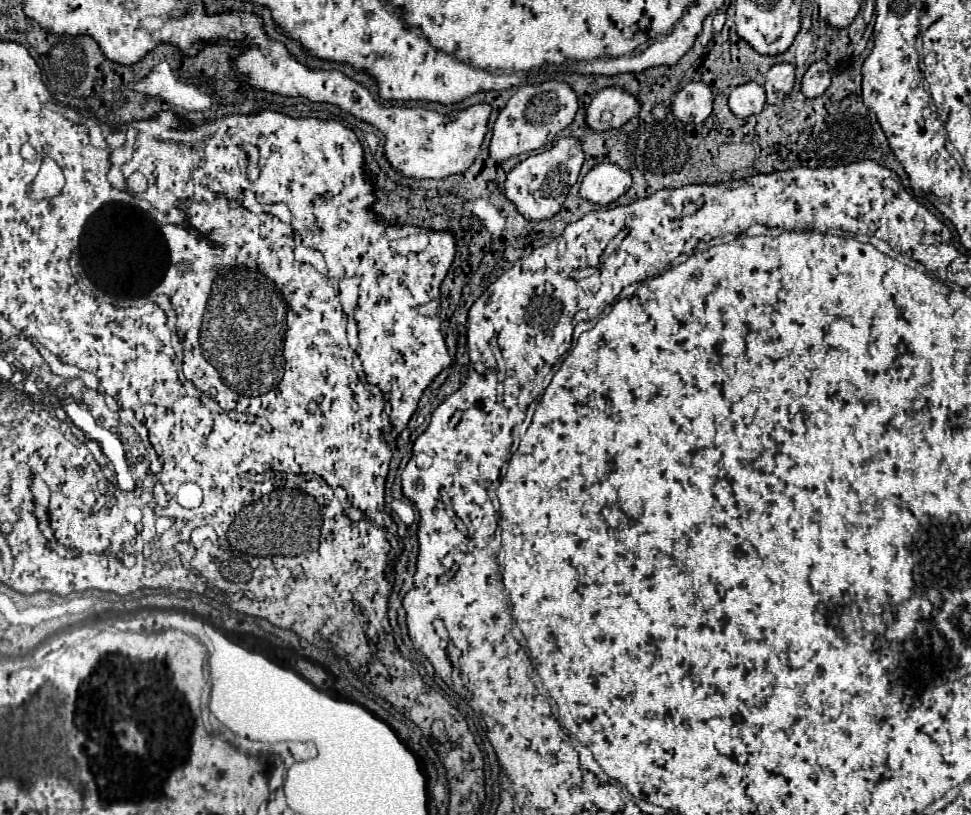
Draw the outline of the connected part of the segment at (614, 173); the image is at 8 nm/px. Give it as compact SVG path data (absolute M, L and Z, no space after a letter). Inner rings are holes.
M596 164L582 180L580 196L588 202L608 206L628 192L632 176L626 170L620 170L616 164Z

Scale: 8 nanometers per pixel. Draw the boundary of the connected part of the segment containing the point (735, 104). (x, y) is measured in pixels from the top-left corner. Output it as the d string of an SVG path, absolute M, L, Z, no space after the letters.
M748 82L732 90L728 106L738 118L748 118L752 114L758 114L764 108L764 102L766 102L764 88L756 82Z

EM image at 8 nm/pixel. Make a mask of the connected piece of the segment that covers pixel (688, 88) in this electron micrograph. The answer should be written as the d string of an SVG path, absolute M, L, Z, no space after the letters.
M690 82L676 92L672 102L672 114L684 124L700 124L712 112L714 94L704 82Z

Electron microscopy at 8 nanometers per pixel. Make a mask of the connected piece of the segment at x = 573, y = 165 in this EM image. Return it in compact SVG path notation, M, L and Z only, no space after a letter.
M562 136L558 142L544 152L530 154L522 160L506 178L506 196L516 204L518 212L528 220L544 220L554 216L566 200L572 184L578 180L584 164L582 142L574 136Z

